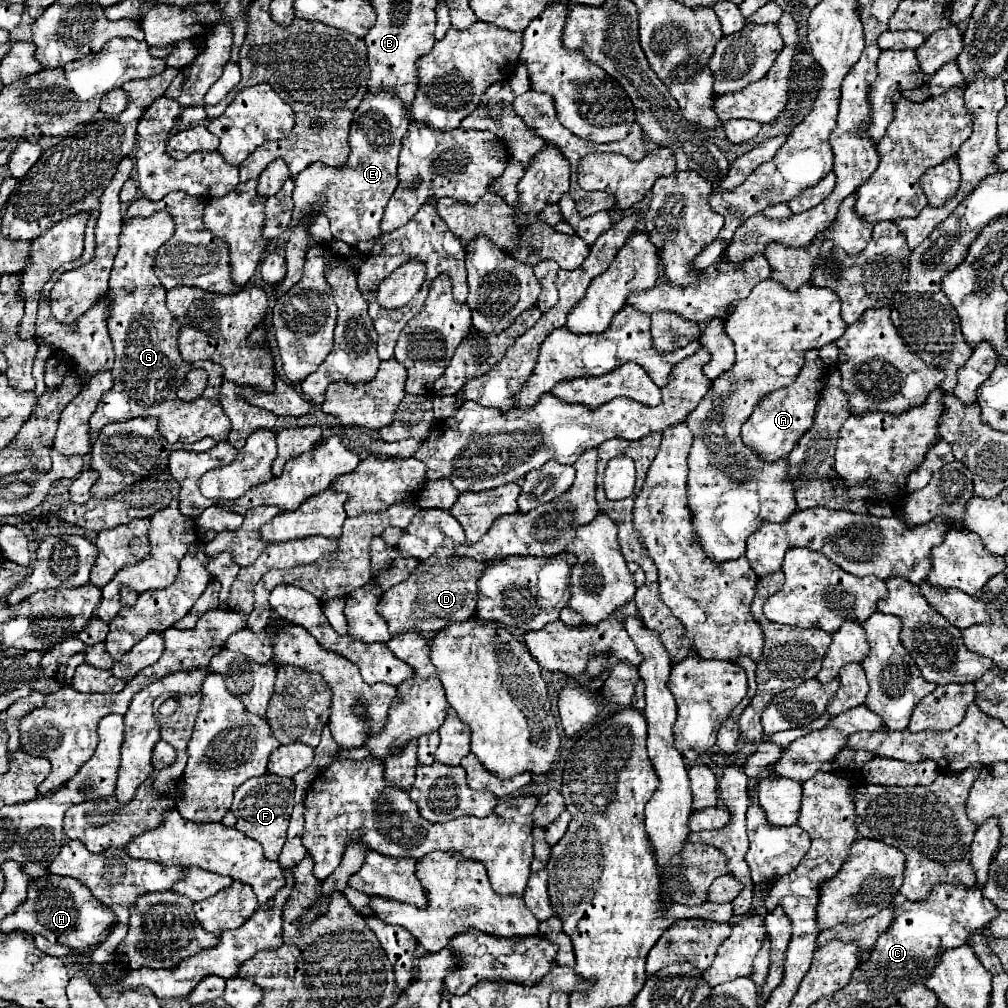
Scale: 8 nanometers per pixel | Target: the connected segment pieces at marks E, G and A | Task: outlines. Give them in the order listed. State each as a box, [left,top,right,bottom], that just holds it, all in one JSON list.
[[293,92,407,252],[89,212,231,442],[741,350,827,462]]

